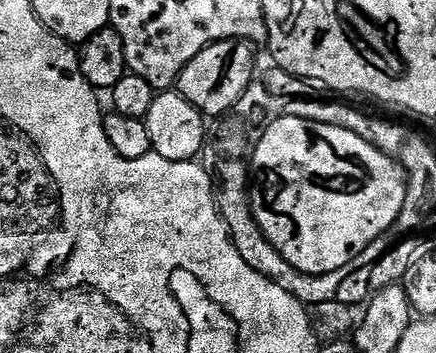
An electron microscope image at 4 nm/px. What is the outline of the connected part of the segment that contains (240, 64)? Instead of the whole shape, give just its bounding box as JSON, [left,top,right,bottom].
[176,40,255,116]

